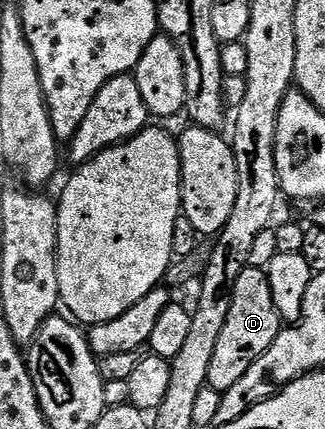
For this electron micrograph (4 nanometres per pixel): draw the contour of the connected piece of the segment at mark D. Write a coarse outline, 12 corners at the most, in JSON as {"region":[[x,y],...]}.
{"region":[[246,265],[211,356],[227,392],[283,329],[273,282]]}

